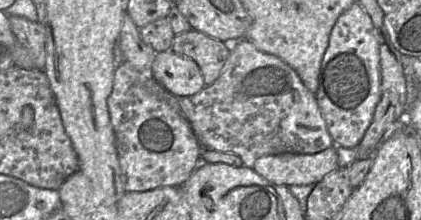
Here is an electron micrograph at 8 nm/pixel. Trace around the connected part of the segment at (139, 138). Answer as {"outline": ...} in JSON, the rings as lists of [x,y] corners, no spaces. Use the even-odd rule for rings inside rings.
{"outline":[[[127,62],[119,63],[114,71],[112,91],[107,99],[110,121],[115,134],[116,148],[125,191],[147,191],[162,186],[181,187],[200,163],[203,147],[188,120],[176,104],[169,104],[147,91],[145,74]]]}

